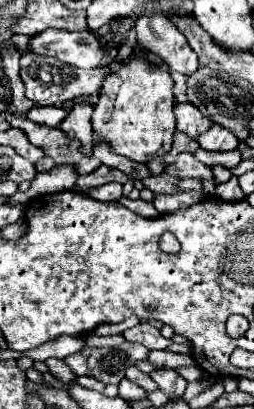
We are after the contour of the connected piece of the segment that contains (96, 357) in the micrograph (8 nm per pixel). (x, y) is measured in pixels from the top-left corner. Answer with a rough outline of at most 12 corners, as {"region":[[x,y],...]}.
{"region":[[142,344],[90,348],[66,358],[76,376],[120,384],[128,364],[148,358]]}

